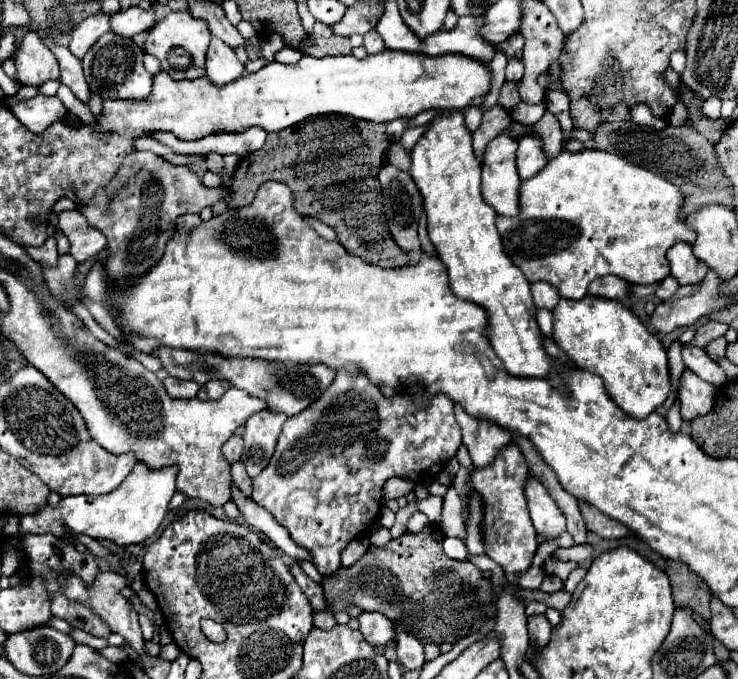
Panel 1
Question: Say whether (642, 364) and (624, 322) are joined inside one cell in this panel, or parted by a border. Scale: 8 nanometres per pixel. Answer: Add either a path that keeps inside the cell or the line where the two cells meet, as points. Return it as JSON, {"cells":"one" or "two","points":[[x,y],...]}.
{"cells":"one","points":[[635,343]]}

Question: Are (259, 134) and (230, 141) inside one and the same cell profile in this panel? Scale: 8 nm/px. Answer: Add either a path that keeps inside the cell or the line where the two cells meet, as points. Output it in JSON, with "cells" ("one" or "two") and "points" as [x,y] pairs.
{"cells":"one","points":[[245,138]]}

